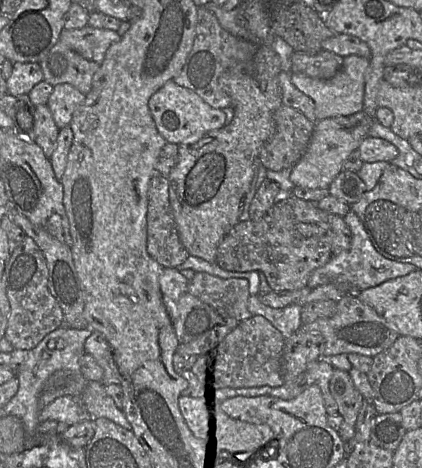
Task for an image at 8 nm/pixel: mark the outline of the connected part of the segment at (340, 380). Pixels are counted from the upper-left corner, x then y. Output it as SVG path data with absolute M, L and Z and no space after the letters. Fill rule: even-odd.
M334 369L329 389L338 405L343 423L338 433L344 442L352 440L356 431L358 414L363 406L364 397L356 389L349 372Z

